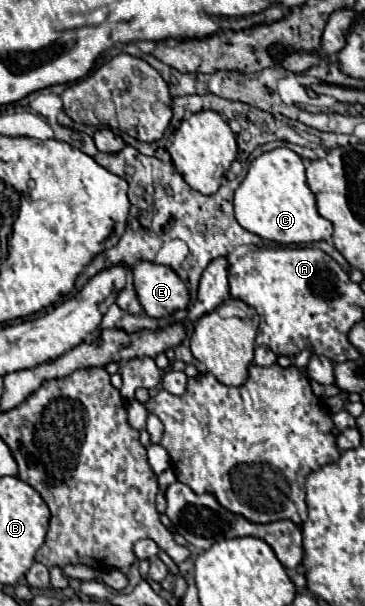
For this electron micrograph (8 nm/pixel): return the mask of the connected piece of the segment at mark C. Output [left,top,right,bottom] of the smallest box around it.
[233,147,333,245]

